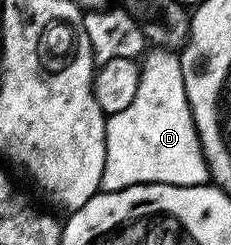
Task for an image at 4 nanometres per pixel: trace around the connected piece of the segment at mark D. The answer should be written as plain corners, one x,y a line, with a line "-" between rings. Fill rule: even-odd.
153,47
151,51
140,64
138,94
134,94
134,102
130,102
126,110
118,110
118,114
107,117
104,125
106,162
100,187
106,192
121,192
139,184
173,184
185,188
210,180
200,135
186,98
179,55
160,47

